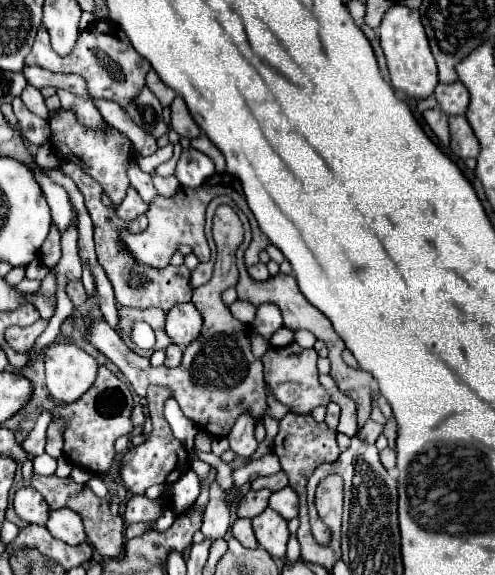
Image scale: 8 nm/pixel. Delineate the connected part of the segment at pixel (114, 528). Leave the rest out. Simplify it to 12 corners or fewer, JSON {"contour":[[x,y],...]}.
{"contour":[[38,476],[30,486],[50,508],[70,508],[104,556],[124,550],[124,524],[104,498],[72,478]]}

